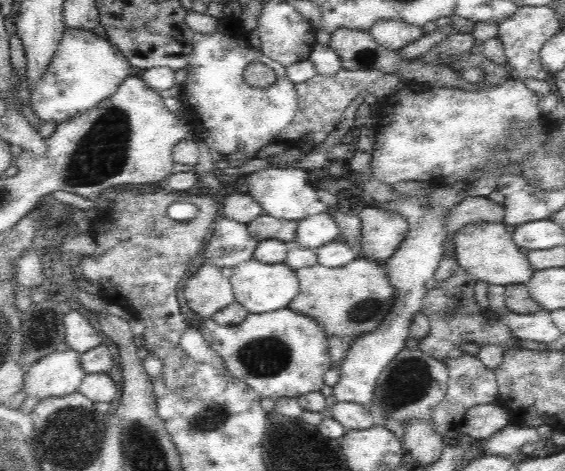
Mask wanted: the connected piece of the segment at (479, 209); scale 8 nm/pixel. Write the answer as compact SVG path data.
M465 196L458 205L447 212L446 224L448 236L443 256L454 258L454 232L466 224L478 222L502 222L504 205L496 203L484 196Z

